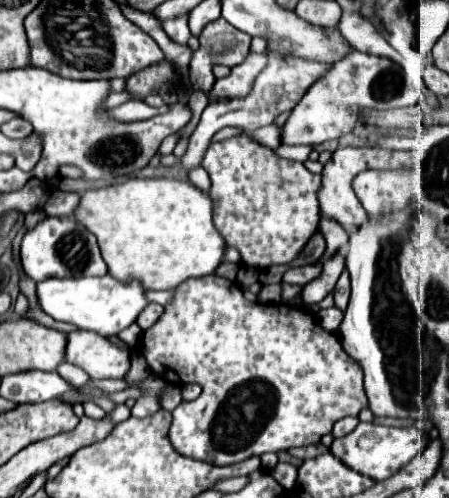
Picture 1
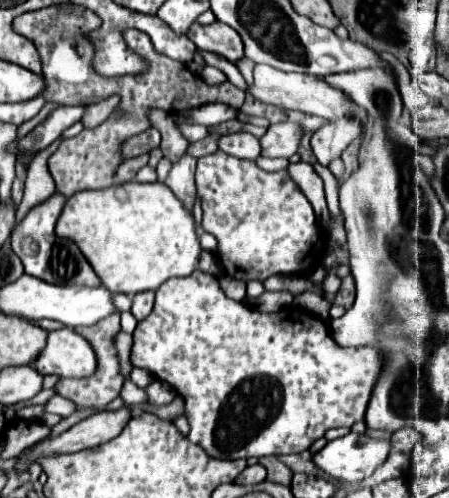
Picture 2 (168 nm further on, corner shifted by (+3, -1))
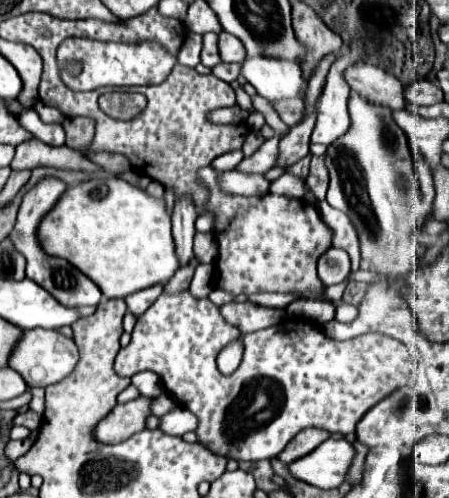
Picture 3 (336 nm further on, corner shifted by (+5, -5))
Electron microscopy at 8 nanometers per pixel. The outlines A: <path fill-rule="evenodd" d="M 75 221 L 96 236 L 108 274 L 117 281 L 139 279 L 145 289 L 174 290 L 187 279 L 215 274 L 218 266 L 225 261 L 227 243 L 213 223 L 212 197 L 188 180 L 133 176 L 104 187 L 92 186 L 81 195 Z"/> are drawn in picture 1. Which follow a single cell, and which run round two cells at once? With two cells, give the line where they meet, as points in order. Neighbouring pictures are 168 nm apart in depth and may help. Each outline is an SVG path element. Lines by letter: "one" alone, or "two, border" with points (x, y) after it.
A: one

